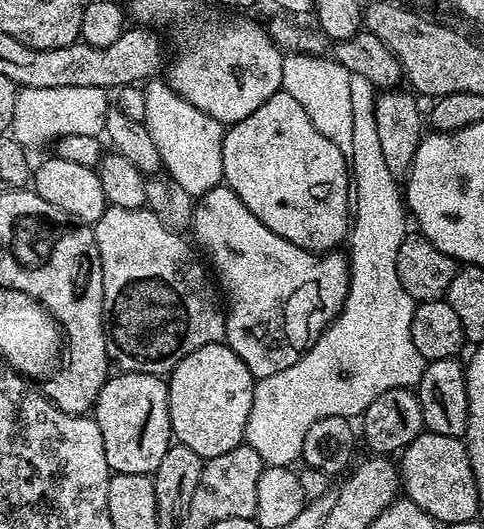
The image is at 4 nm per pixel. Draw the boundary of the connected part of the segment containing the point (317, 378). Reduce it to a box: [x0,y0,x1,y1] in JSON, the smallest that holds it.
[244,73,428,466]

